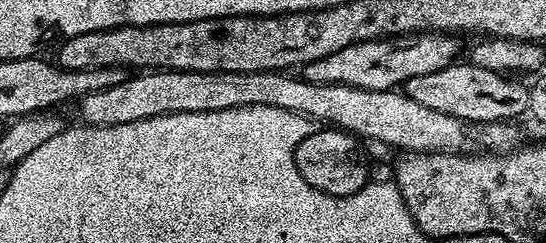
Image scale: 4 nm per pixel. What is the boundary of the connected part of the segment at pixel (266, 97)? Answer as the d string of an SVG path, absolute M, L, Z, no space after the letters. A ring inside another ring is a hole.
M144 71L135 73L121 85L109 85L109 89L94 91L78 100L79 115L84 124L92 127L108 127L109 125L129 125L129 121L145 121L149 117L161 117L173 113L217 113L221 109L237 109L238 107L252 107L253 105L269 105L273 109L289 109L297 113L304 120L316 119L316 124L326 125L331 129L348 132L360 140L372 138L380 140L385 145L398 149L403 153L413 151L458 151L466 152L467 138L476 143L476 148L487 153L506 153L520 142L516 124L504 121L494 125L480 123L468 126L463 120L437 113L437 109L428 109L425 105L417 105L413 97L399 89L389 91L370 91L347 87L344 83L314 83L305 81L301 77L290 79L290 74L282 71L246 71L245 73L229 73L228 71L214 71L213 73L197 73L196 71Z

